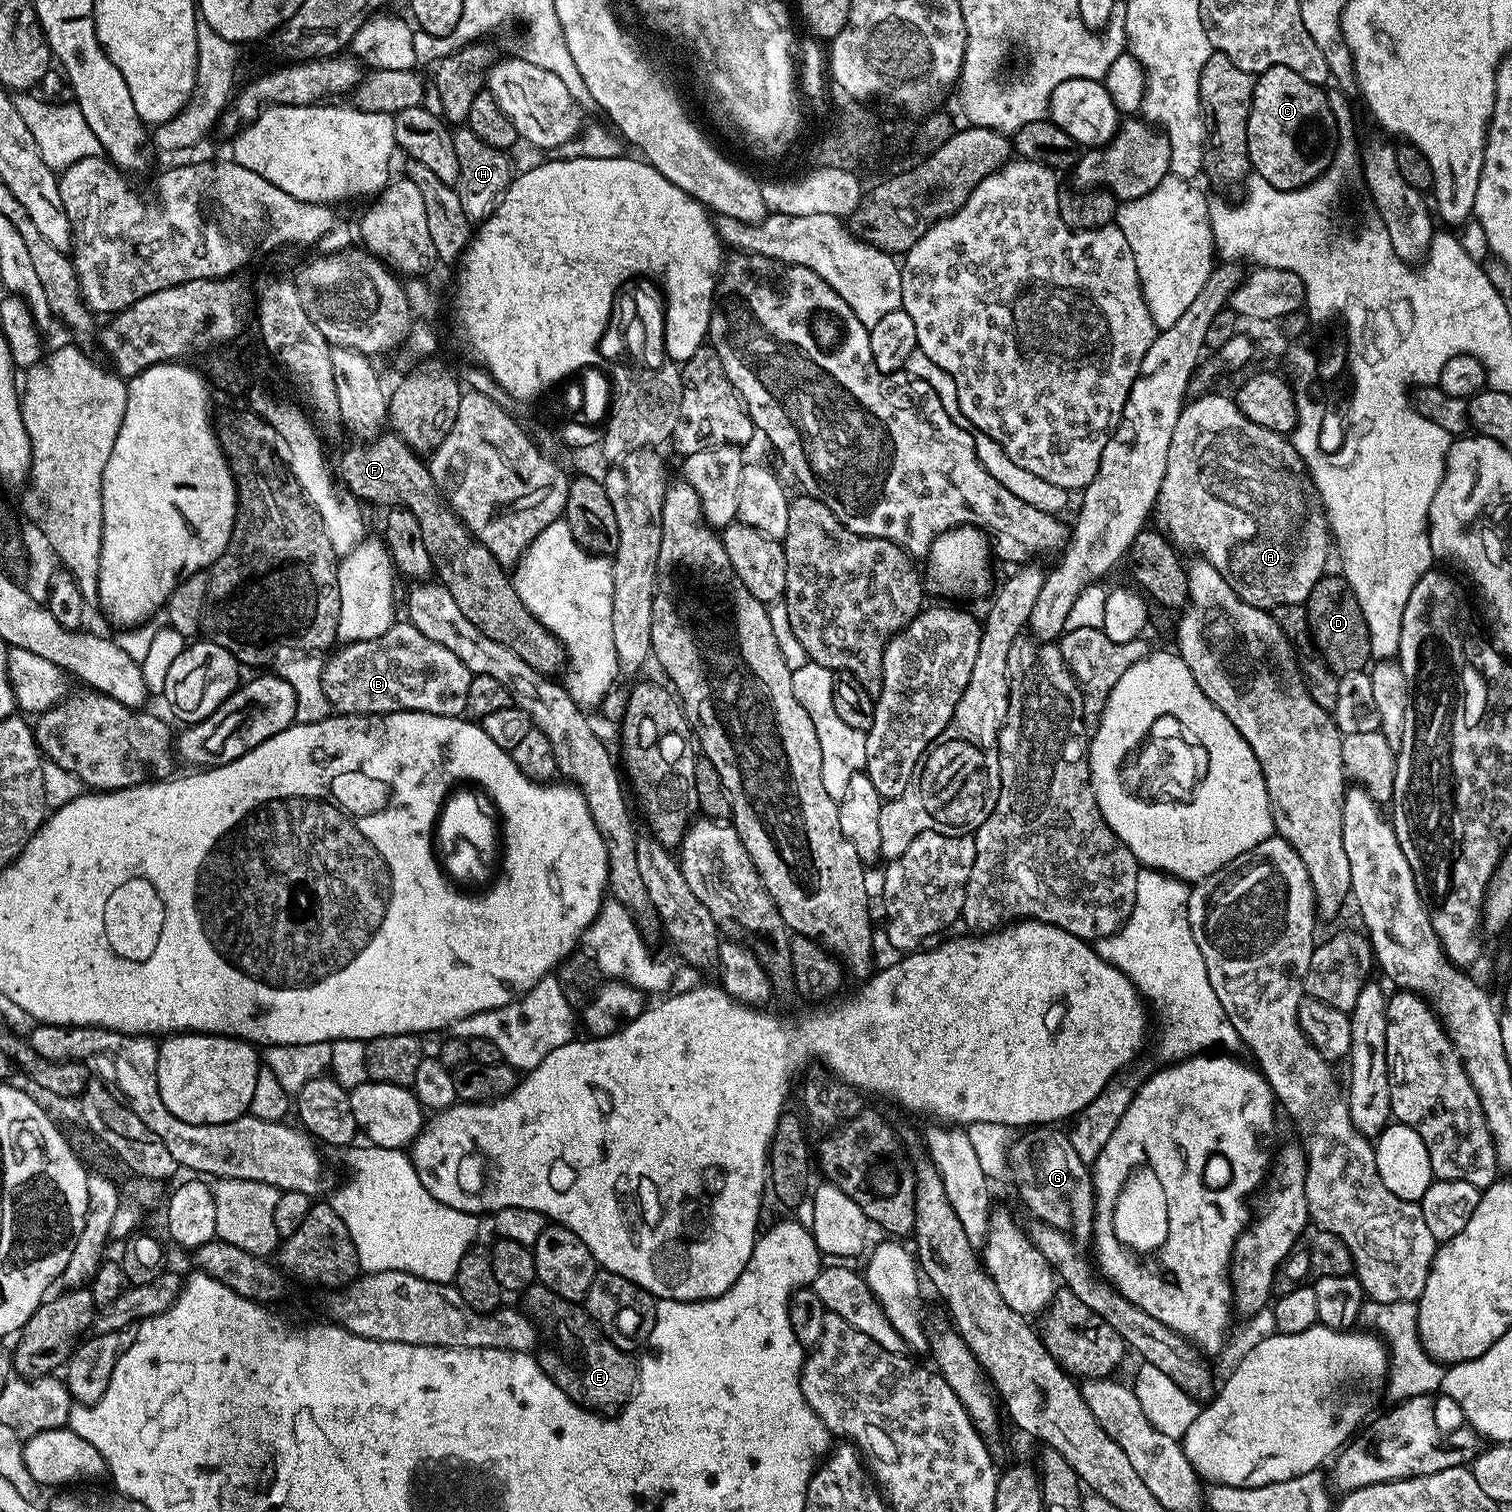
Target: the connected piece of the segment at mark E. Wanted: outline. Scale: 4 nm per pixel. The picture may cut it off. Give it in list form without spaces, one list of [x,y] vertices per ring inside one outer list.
[[[539,1282],[525,1288],[522,1299],[522,1311],[538,1333],[542,1370],[574,1403],[589,1410],[616,1410],[632,1399],[638,1383],[637,1361],[606,1339],[577,1301],[562,1298]]]

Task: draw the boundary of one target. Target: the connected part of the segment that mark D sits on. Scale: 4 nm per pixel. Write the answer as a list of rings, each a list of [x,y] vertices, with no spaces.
[[[1326,574],[1321,578],[1314,586],[1314,590],[1310,590],[1306,607],[1312,639],[1317,652],[1323,656],[1324,661],[1337,674],[1365,671],[1373,659],[1370,650],[1370,630],[1366,626],[1362,606],[1358,602],[1358,598],[1354,598],[1343,575]]]

